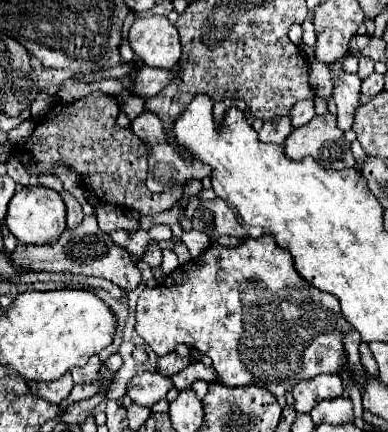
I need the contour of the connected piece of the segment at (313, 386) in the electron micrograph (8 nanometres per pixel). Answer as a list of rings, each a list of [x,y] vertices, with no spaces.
[[[317,375],[307,381],[295,383],[295,411],[309,413],[319,401],[343,395],[343,381],[339,375]]]

